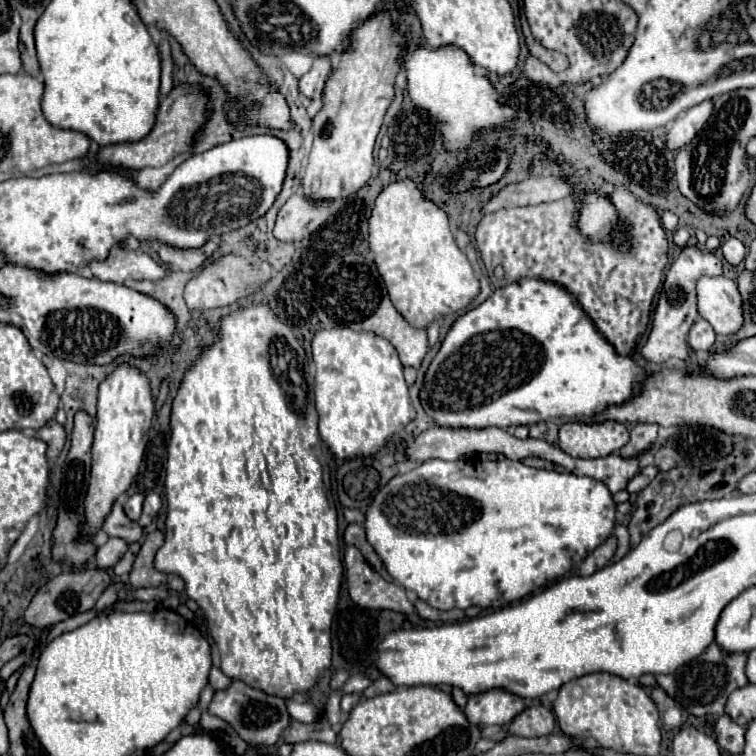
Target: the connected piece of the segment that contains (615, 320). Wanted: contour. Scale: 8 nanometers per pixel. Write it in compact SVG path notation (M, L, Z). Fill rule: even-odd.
M618 184L616 190L610 194L602 192L600 188L596 188L596 190L616 206L618 220L628 226L630 236L624 242L626 250L620 250L616 242L590 242L586 236L582 236L582 232L576 226L578 212L582 208L582 200L574 198L574 196L568 196L568 198L562 198L562 200L550 202L550 204L514 206L508 210L498 210L498 212L486 214L476 228L476 248L486 264L486 270L488 270L488 276L490 276L494 288L504 288L506 284L514 284L516 280L522 280L522 278L538 278L538 280L546 280L546 282L554 282L554 284L562 286L564 290L568 290L572 294L572 298L578 302L578 306L594 322L596 330L614 346L614 350L620 356L628 356L628 354L632 354L638 336L644 334L644 330L648 326L652 298L662 280L662 272L668 264L668 238L666 238L666 230L660 222L658 212L652 206L640 202L626 186ZM496 264L502 264L506 270L502 280L498 280L494 276Z

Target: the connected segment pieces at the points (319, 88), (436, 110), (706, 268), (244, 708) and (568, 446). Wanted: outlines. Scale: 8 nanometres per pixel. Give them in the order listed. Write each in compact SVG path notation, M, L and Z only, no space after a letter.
M328 56L316 58L314 68L306 76L302 76L298 82L300 94L304 94L306 98L312 98L312 100L318 100L324 92L324 84L326 84L326 78L330 72L332 72L330 58Z
M444 46L438 50L414 48L406 54L404 68L412 102L438 118L446 150L468 148L478 128L508 126L514 116L514 110L500 102L492 82L486 76L476 76L466 52L456 46Z
M686 246L674 264L666 272L662 294L658 296L658 304L652 316L652 330L642 346L640 354L646 362L666 362L668 358L688 360L688 344L686 336L690 326L694 324L698 310L696 310L696 282L702 276L718 276L722 274L722 262L708 250L700 250L696 246Z
M232 680L232 684L226 690L216 690L208 710L210 710L210 714L226 720L236 730L236 734L254 748L274 746L292 720L292 716L288 714L288 708L286 708L286 698L270 696L258 688L244 684L242 680Z
M566 422L560 426L558 446L574 458L600 458L618 452L628 440L630 434L620 422Z

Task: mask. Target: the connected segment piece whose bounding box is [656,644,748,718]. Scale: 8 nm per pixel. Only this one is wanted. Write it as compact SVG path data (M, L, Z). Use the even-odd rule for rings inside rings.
M710 644L690 664L678 668L672 674L658 674L656 680L658 680L658 686L670 698L674 698L678 704L682 704L690 716L712 718L712 716L722 714L724 704L734 690L748 684L744 668L746 668L746 654L728 654L728 652L722 652L716 644Z

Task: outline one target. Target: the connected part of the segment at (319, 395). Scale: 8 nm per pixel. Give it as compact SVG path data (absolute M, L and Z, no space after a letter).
M350 328L320 330L312 340L312 358L316 362L316 410L318 410L318 432L322 442L340 460L352 460L358 456L374 456L378 450L386 448L390 438L416 418L408 386L404 382L402 364L398 360L396 348L372 334L354 332Z

